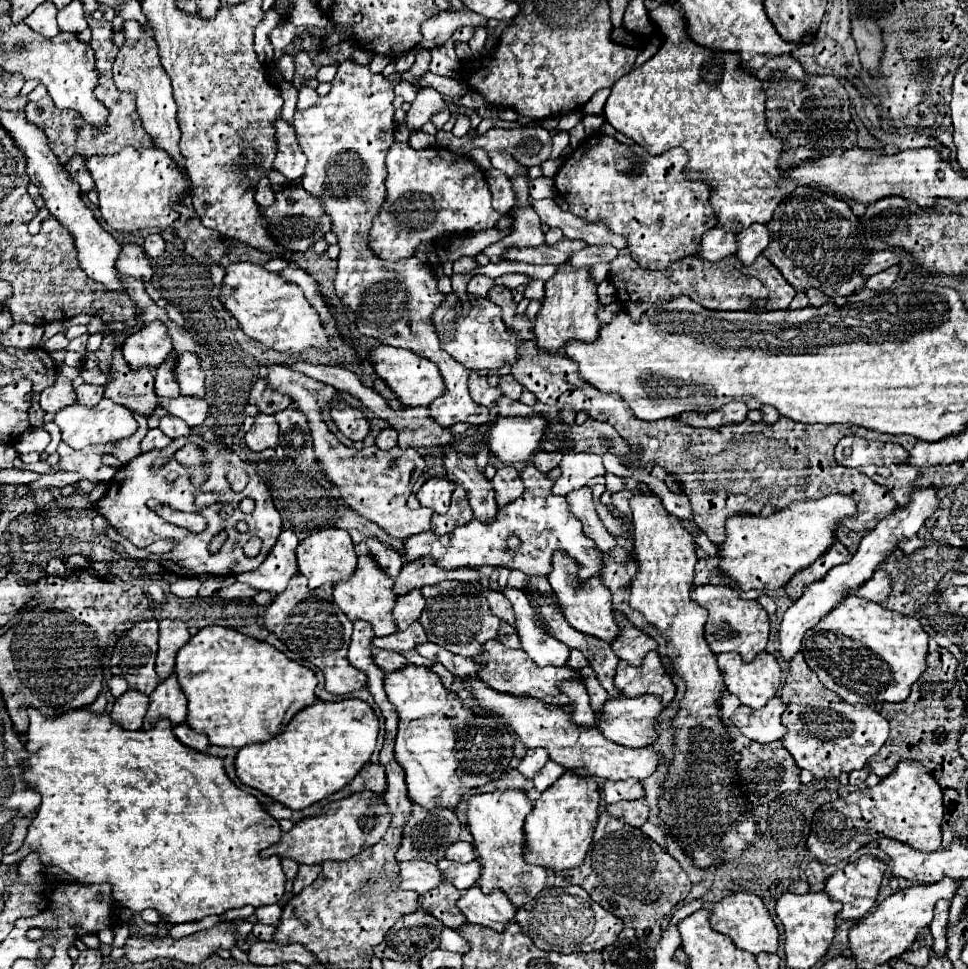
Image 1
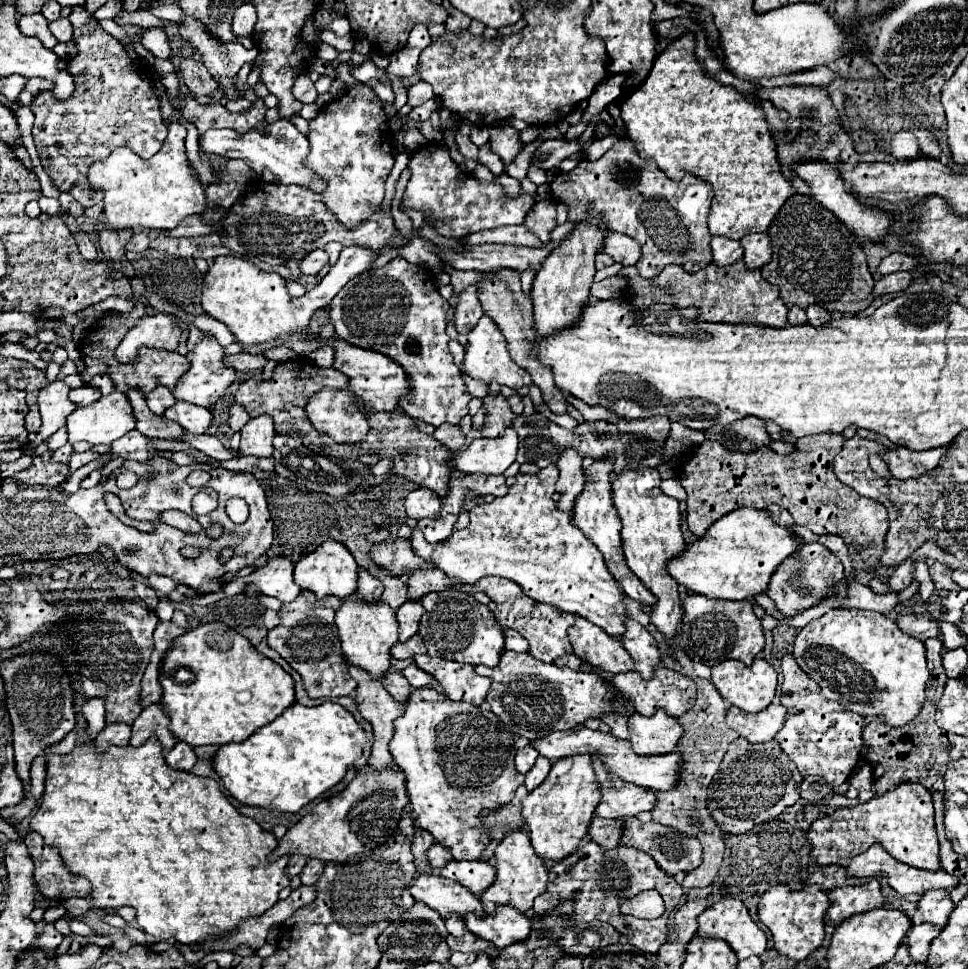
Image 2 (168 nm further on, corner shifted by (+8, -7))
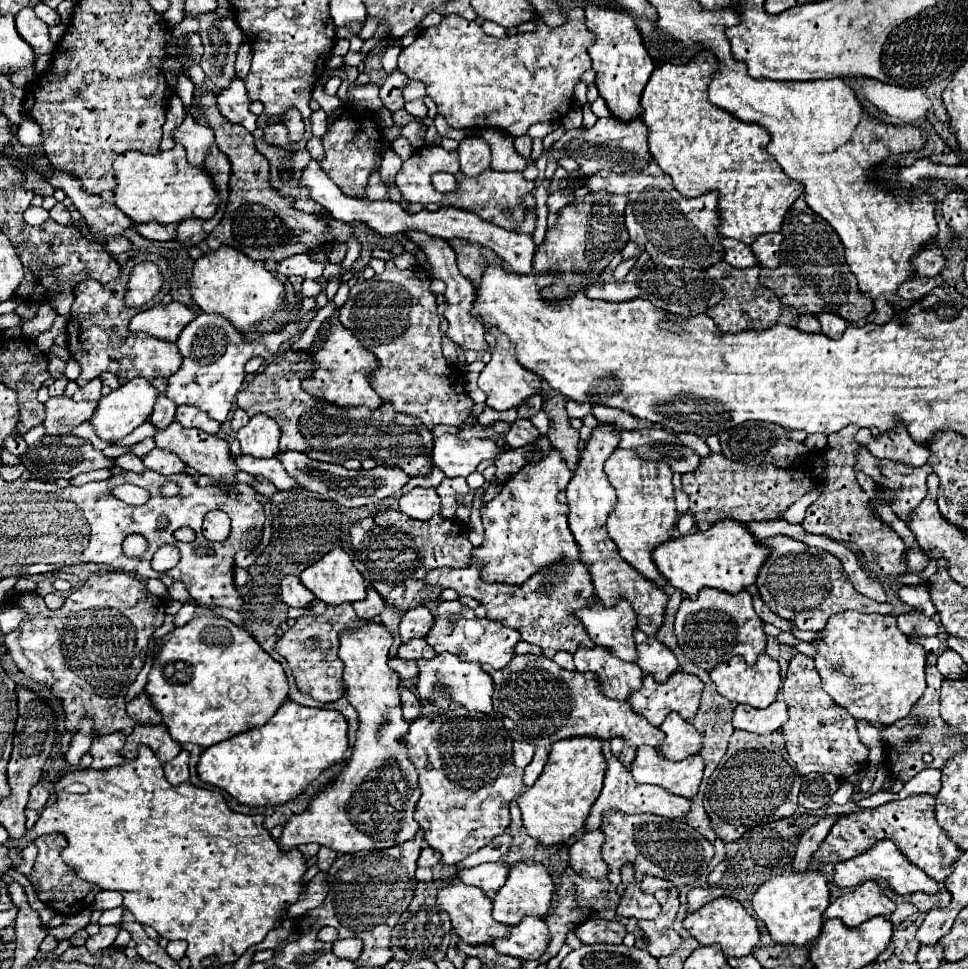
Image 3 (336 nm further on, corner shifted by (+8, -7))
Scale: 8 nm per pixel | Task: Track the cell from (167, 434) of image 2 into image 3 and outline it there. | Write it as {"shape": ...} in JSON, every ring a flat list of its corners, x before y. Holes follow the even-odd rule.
{"shape":[[172,422,166,430,158,430,156,428,156,446,158,448,164,448,168,452,174,452,178,454,178,458,182,458,182,462,186,462,188,466,192,466,194,470,198,470,200,474,208,474,212,478,218,478,218,480,224,480,224,486,228,488,230,484,234,484,234,474,236,474,236,464,232,462,230,458,230,448,228,448,228,442,226,440,220,440,218,436,212,436,212,434,206,434,198,428,184,428,182,424,178,422]]}

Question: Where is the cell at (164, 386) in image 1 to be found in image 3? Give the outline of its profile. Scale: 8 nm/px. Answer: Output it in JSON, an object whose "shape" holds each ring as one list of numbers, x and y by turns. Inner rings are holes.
{"shape":[[158,396,150,420,154,426,164,428,174,420,174,414,176,414,176,404,170,402,170,398,166,398,166,396]]}

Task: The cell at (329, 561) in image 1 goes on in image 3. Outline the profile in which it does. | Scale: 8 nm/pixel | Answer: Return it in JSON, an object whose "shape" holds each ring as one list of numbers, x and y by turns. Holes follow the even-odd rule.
{"shape":[[334,548,324,558,308,566,300,574,302,584,326,604,356,602,366,598,366,584,362,574,354,568,352,558,342,550]]}

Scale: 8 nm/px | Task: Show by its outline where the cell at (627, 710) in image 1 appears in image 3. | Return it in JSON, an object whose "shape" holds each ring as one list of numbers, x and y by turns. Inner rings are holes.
{"shape":[[668,714,660,724,660,730,666,734,660,746,660,754,664,758,684,760,692,754,698,754,702,748,700,732,690,722,682,720,680,714]]}

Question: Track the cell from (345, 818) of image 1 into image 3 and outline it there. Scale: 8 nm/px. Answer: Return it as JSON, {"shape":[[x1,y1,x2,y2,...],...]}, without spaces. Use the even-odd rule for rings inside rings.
{"shape":[[358,622,354,630,344,630,344,634,340,636,338,656,344,662,346,698,358,710,358,718,360,718,356,746,342,774,334,780,334,784,324,788,310,802,308,810,292,816,286,822,284,832,278,840,282,850,290,850,290,848,296,848,300,844,310,844,310,842,332,848,338,854,354,854,362,850,384,850,384,848,410,840,420,828,418,822,412,818,414,806,420,798,418,774,414,770,414,764,408,760,406,748,402,744,402,738,408,730,408,722,402,718,402,708,400,708,400,694,398,694,400,678,388,666,390,646,392,646,392,634,384,624,378,624,378,622]]}

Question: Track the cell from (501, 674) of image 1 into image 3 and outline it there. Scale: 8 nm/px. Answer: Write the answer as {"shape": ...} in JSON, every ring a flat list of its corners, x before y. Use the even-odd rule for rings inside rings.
{"shape":[[516,654,502,670,492,670,490,666,484,666,484,670,492,676,494,688,496,688,494,696,492,696,494,716,504,724,508,734,518,742,530,742,532,746,550,748,554,742,568,740,568,738,590,736,590,738,608,740,608,738,622,736,634,748,638,748,642,744,650,744,650,746,662,744,664,734,656,726,648,724,646,718,642,718,642,714,634,712,630,702,604,698,598,676,594,676,592,672,576,672,576,670,568,672,568,670,560,668,554,660,550,660,546,656,534,656,534,654,524,654,524,656]]}

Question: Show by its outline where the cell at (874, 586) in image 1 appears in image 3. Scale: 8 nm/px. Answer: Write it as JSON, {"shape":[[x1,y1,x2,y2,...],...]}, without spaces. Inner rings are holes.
{"shape":[[912,548,912,550,908,550,906,564,908,564,906,574,920,574,928,566,928,558,922,554,920,548]]}

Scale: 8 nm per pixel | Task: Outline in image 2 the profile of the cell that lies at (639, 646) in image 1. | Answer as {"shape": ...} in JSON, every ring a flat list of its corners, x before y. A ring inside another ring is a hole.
{"shape":[[628,618,622,646,636,662,636,672,640,672,644,678,654,676,654,668,660,664,660,650,654,636,644,626]]}

